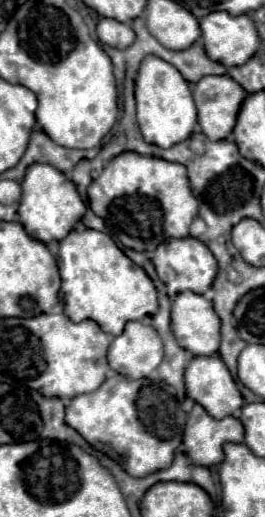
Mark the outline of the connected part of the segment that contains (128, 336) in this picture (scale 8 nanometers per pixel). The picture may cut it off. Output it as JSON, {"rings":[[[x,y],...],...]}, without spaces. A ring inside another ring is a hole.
{"rings":[[[128,322],[124,332],[120,336],[116,336],[108,348],[110,368],[128,378],[146,378],[152,370],[158,368],[162,358],[164,358],[164,344],[162,344],[158,332],[152,326],[144,326],[140,322]]]}

